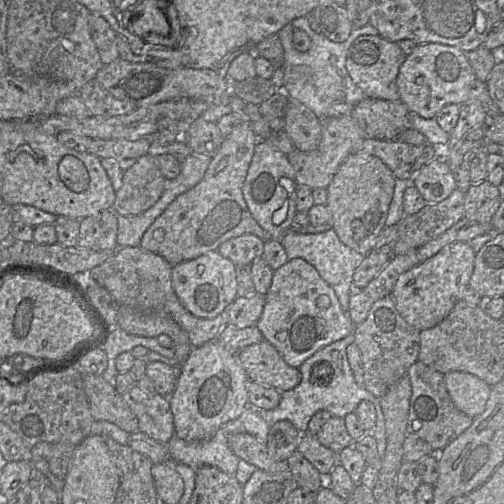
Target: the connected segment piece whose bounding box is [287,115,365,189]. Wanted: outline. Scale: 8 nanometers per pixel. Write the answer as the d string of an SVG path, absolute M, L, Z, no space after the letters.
M351 115L328 118L320 122L322 134L318 147L309 152L294 149L287 155L294 168L298 185L306 185L312 189L327 188L342 162L352 154L352 148L365 139Z

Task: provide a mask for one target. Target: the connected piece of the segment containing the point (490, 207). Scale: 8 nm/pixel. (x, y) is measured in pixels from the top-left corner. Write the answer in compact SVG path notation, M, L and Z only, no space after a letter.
M488 181L471 184L464 194L464 218L480 224L491 222L501 198L498 187Z

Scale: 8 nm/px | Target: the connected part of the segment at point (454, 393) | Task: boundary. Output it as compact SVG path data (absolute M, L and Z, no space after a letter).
M459 371L445 374L444 381L453 403L461 412L476 418L485 411L491 390L485 381Z

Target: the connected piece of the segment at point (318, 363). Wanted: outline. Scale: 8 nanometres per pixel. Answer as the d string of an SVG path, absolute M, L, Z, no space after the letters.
M354 331L345 338L319 349L300 365L298 369L301 373L301 382L295 388L281 392L281 399L276 408L256 409L256 411L270 427L280 420L288 420L301 434L305 434L311 417L318 411L325 410L334 417L344 418L354 412L361 401L367 400L376 409L376 425L372 432L367 433L372 433L376 439L378 454L383 458L386 451L386 426L380 404L381 398L375 397L364 385L356 383L346 352L352 343L354 343Z

